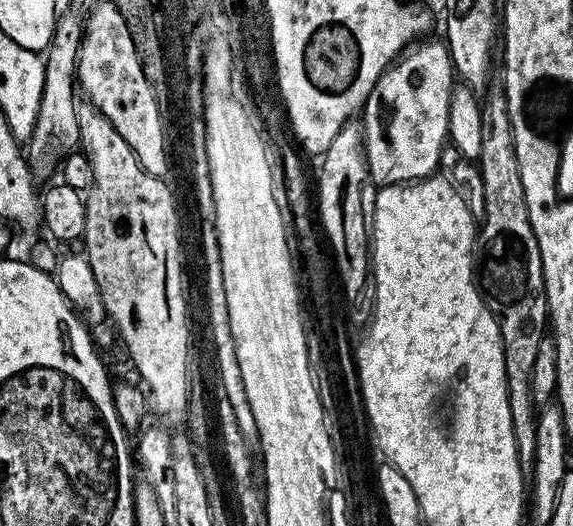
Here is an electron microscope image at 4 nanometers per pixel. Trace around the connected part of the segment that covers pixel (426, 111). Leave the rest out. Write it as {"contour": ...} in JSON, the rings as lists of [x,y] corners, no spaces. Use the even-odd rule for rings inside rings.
{"contour":[[[432,40],[407,49],[392,63],[364,102],[364,151],[368,173],[377,187],[433,177],[449,141],[448,113],[456,73],[447,45],[443,41],[428,41]]]}

